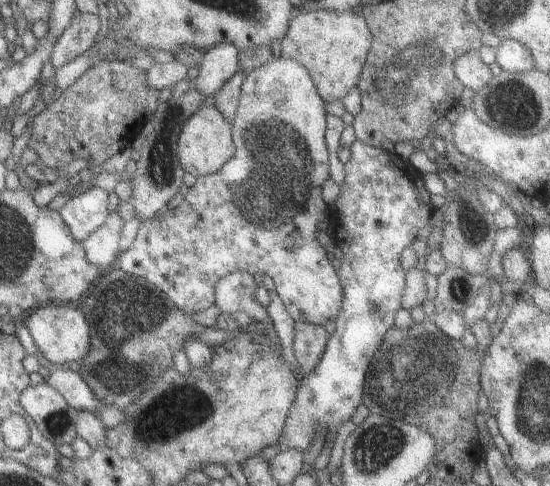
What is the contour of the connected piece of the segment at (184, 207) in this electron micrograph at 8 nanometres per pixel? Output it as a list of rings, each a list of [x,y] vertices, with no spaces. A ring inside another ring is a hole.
[[[276,57],[270,59],[270,61],[266,61],[262,67],[256,67],[254,71],[250,71],[250,73],[246,74],[246,77],[244,78],[242,87],[241,87],[241,94],[239,99],[239,104],[234,116],[234,119],[232,120],[232,141],[235,145],[235,152],[234,155],[226,162],[216,173],[203,175],[196,178],[196,182],[192,187],[189,187],[188,194],[183,196],[183,200],[175,208],[169,208],[167,210],[164,210],[161,214],[162,217],[160,217],[160,213],[158,212],[156,216],[153,218],[147,219],[146,221],[141,222],[141,225],[138,229],[137,235],[135,239],[132,240],[132,245],[126,249],[126,251],[121,252],[119,257],[114,263],[113,268],[120,269],[122,271],[125,271],[127,274],[135,275],[136,277],[144,278],[145,280],[148,280],[150,283],[153,283],[156,287],[158,287],[159,290],[161,290],[161,293],[164,294],[172,303],[173,305],[180,311],[188,314],[196,314],[200,311],[204,311],[204,309],[207,309],[208,307],[211,307],[214,305],[214,301],[216,301],[216,297],[214,297],[214,285],[222,279],[225,275],[228,275],[229,273],[236,272],[236,271],[244,271],[248,273],[261,273],[262,275],[268,275],[269,277],[273,278],[273,281],[275,283],[275,290],[277,291],[277,294],[280,296],[280,299],[282,300],[282,303],[284,303],[284,307],[286,307],[286,311],[290,314],[290,317],[295,322],[308,322],[312,323],[314,325],[324,325],[328,319],[334,320],[335,317],[338,315],[338,311],[340,311],[340,301],[342,301],[342,285],[340,285],[340,278],[338,277],[336,269],[332,266],[332,254],[330,249],[324,248],[320,241],[318,241],[318,225],[324,221],[326,215],[329,214],[329,207],[326,205],[326,202],[322,199],[322,193],[321,193],[321,187],[324,181],[330,177],[330,165],[328,163],[328,152],[327,152],[327,145],[325,141],[325,133],[327,130],[327,123],[326,123],[326,115],[327,112],[324,110],[324,103],[325,101],[320,97],[320,94],[317,92],[316,86],[314,85],[314,82],[312,81],[312,78],[310,77],[310,74],[308,71],[306,71],[305,67],[302,67],[300,63],[298,63],[295,59],[286,59],[285,57]]]

